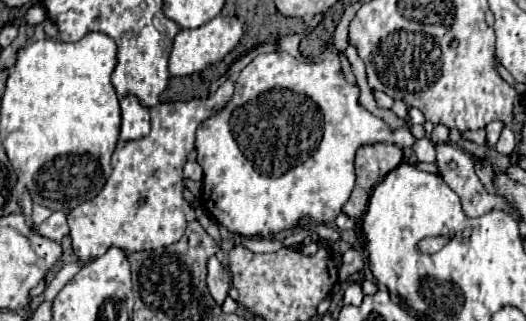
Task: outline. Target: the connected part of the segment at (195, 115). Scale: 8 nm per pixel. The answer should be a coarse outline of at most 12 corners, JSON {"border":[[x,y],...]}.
{"border":[[233,97],[151,109],[113,173],[67,215],[79,259],[177,243],[191,205],[183,165]]}

